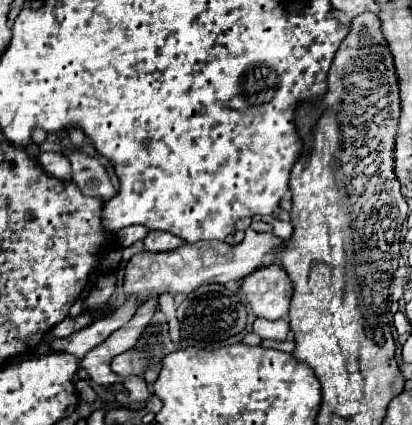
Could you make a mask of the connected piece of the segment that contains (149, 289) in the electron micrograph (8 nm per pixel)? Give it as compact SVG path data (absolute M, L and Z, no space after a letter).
M247 229L243 243L239 243L235 249L221 241L201 241L195 245L183 245L167 253L145 251L135 255L127 263L123 289L127 295L137 295L139 301L147 301L151 295L165 291L171 291L173 295L187 295L207 281L223 285L229 281L241 281L247 275L251 275L251 271L275 263L275 251L281 249L283 245L285 241L273 233L255 233L253 229Z

